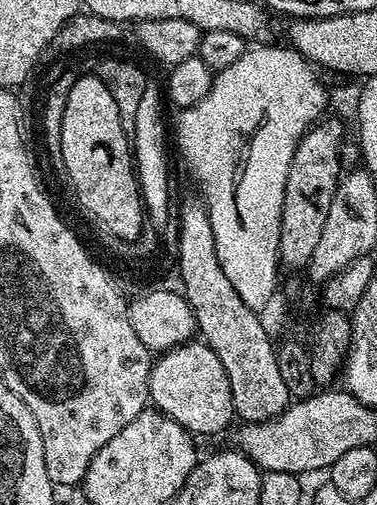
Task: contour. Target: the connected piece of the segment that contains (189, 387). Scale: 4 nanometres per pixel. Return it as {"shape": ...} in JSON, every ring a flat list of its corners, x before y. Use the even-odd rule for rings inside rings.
{"shape":[[191,341,159,354,150,369,149,402,195,437,218,435,236,416,228,373,208,344]]}

